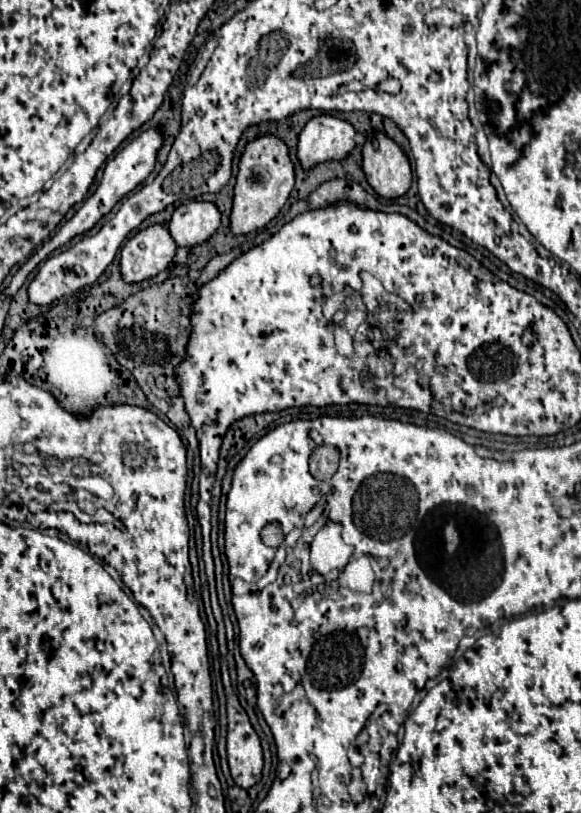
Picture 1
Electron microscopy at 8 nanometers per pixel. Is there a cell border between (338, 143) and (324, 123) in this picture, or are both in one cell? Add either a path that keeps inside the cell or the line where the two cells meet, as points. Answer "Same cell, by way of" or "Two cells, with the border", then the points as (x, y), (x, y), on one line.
Same cell, by way of (337, 126)

